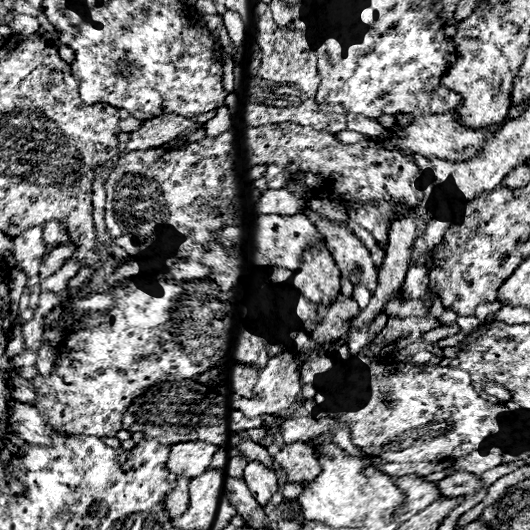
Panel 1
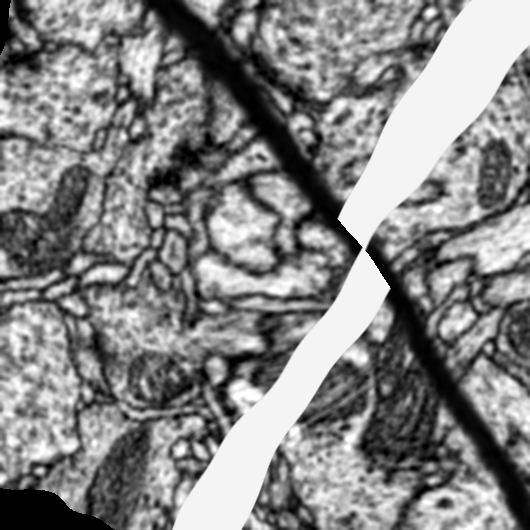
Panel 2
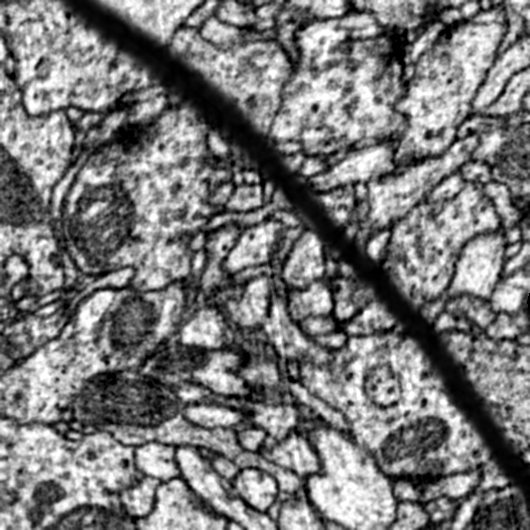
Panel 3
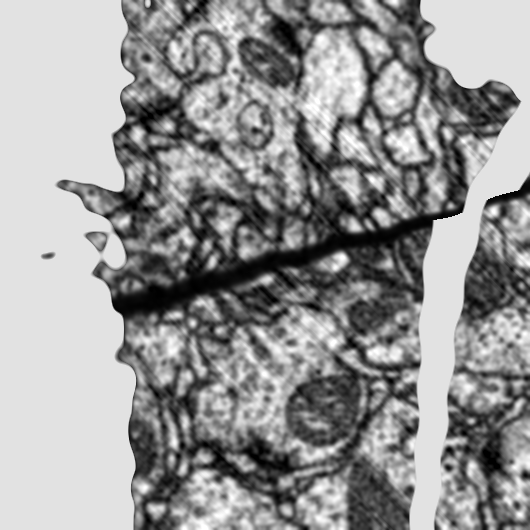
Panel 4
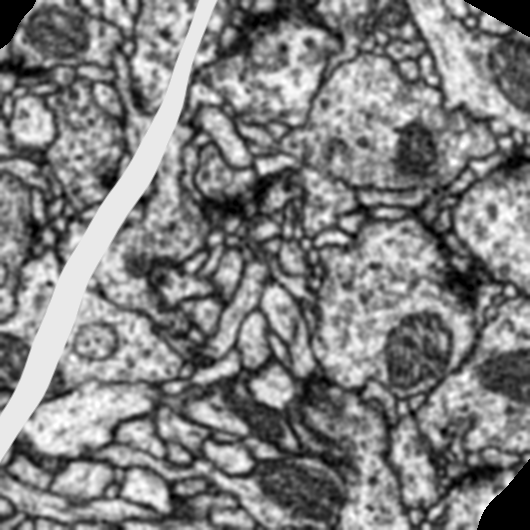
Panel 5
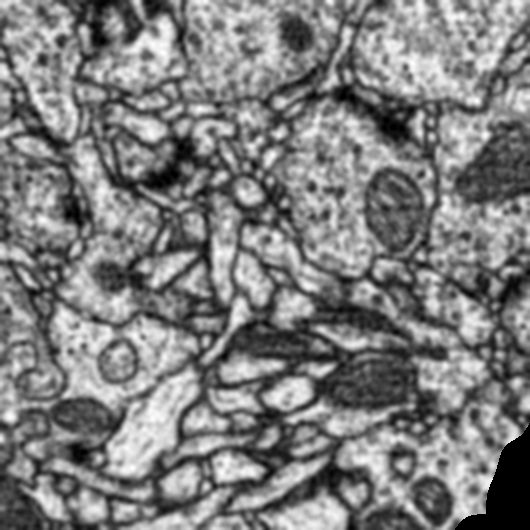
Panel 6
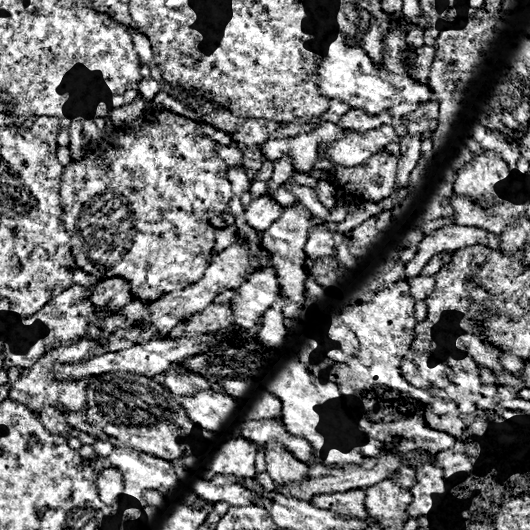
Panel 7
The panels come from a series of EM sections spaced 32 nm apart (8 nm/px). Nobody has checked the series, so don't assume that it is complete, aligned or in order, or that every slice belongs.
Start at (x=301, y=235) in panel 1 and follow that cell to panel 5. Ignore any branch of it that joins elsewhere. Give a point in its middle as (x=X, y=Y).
(x=282, y=313)

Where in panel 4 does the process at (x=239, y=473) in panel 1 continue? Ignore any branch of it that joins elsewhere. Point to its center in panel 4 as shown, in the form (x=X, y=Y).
(x=412, y=179)

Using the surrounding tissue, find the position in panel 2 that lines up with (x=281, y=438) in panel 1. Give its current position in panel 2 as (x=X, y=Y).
(x=423, y=295)

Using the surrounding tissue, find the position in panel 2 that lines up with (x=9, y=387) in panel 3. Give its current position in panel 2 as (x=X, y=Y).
(x=332, y=529)

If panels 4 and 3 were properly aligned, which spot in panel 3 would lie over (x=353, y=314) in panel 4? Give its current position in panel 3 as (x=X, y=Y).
(x=144, y=309)

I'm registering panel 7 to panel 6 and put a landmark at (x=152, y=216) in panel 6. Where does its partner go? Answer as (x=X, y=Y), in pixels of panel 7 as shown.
(x=362, y=238)

